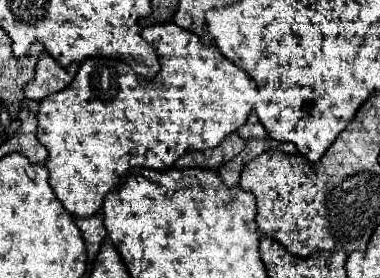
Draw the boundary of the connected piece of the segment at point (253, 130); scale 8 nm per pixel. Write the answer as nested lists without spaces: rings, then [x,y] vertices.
[[[251,113],[249,119],[247,119],[247,123],[237,129],[237,135],[241,135],[241,139],[253,139],[253,137],[255,139],[265,139],[267,137],[267,133],[265,133],[265,129],[263,129],[263,125],[257,119],[255,113]]]

